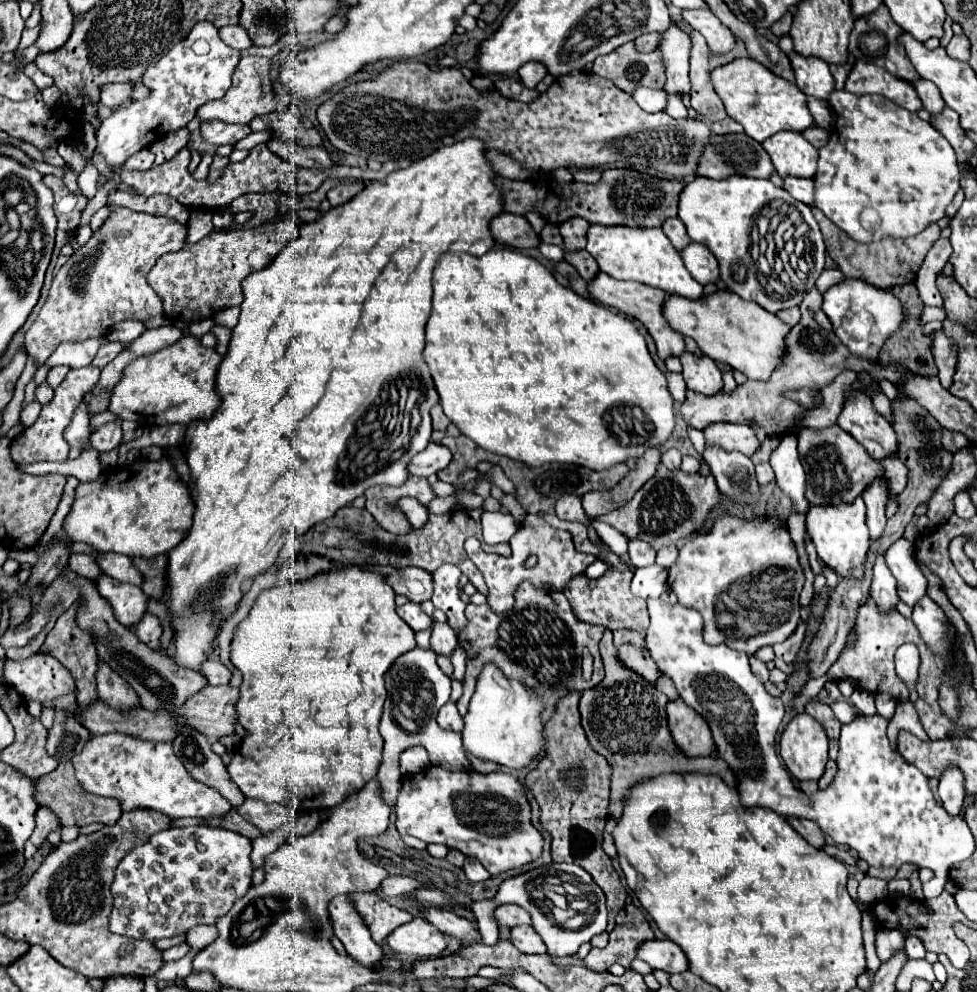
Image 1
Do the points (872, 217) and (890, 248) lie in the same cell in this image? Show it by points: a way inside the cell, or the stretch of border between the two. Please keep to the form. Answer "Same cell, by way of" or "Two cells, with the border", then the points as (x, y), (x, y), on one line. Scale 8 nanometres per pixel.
Two cells, with the border (878, 238), (908, 238), (911, 236), (916, 236), (918, 233), (921, 233), (926, 227), (928, 227), (928, 225), (937, 223)

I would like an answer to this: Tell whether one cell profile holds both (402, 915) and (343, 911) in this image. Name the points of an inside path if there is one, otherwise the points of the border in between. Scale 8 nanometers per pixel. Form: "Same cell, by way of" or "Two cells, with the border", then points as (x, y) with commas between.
Two cells, with the border (349, 894), (351, 904), (354, 905), (360, 917), (364, 920), (372, 939), (377, 944), (384, 945)

